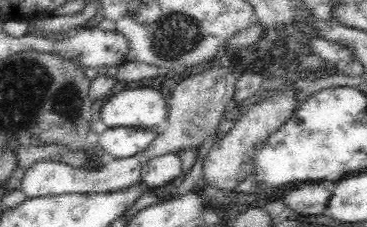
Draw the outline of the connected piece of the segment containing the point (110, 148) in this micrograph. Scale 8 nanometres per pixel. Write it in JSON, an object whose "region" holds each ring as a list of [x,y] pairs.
{"region":[[[134,127],[107,128],[99,135],[96,145],[103,154],[115,159],[130,158],[146,150],[158,132]]]}

